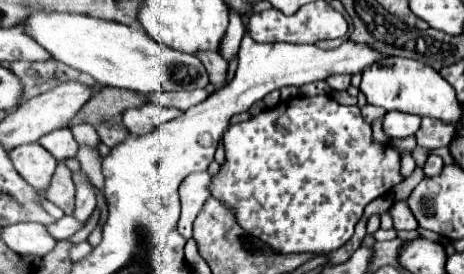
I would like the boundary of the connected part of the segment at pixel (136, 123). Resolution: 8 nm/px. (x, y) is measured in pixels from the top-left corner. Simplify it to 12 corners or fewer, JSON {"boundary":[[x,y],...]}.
{"boundary":[[148,103],[124,113],[124,125],[134,135],[148,135],[180,115]]}

